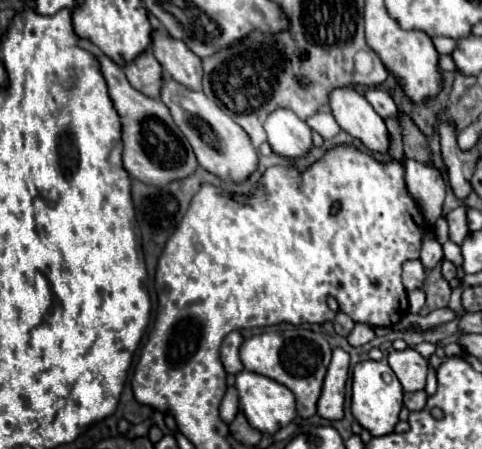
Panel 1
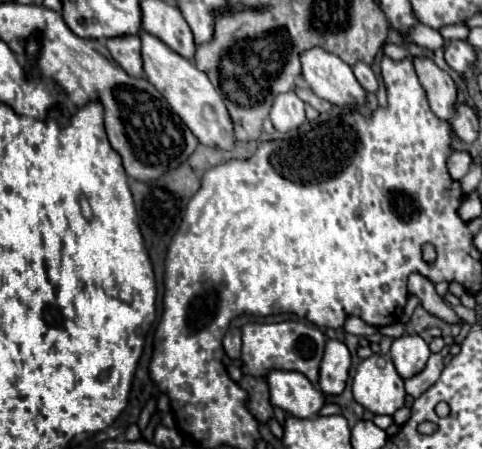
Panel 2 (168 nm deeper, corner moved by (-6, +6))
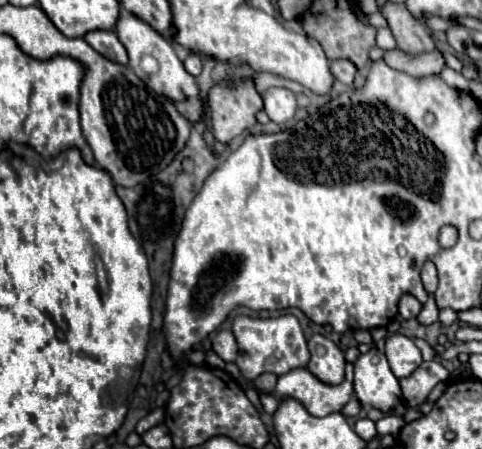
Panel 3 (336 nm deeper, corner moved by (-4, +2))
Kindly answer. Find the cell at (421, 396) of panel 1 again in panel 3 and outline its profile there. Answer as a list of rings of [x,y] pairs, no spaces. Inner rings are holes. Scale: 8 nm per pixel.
[[[436,360],[422,362],[408,378],[400,380],[404,404],[410,408],[418,408],[420,404],[424,404],[424,400],[428,398],[432,388],[438,382],[444,382],[448,378],[450,378],[450,372],[440,362],[436,362]]]

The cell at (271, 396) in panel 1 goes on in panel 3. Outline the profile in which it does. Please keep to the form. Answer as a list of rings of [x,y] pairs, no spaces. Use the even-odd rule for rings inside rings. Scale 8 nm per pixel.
[[[347,362],[345,366],[345,379],[338,386],[330,386],[314,378],[306,368],[290,370],[288,374],[278,376],[276,382],[276,398],[286,400],[294,398],[302,402],[302,406],[312,416],[328,416],[332,412],[340,412],[342,406],[353,395],[354,365]]]

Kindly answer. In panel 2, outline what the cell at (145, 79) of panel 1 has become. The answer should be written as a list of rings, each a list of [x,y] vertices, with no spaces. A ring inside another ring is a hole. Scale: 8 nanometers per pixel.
[[[116,36],[116,38],[108,38],[108,40],[106,40],[106,48],[110,50],[112,58],[114,58],[130,76],[144,76],[138,36]]]

